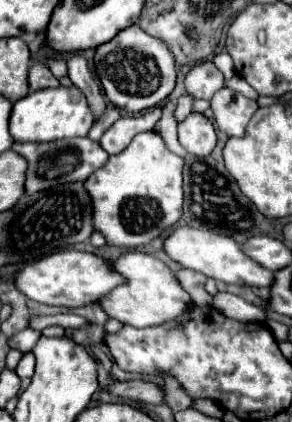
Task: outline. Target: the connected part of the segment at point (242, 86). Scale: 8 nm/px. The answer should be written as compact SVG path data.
M234 75L228 83L226 83L228 87L232 87L232 89L236 89L238 93L242 93L244 97L250 97L250 99L258 99L258 93L242 79L242 77L238 77L238 75Z

